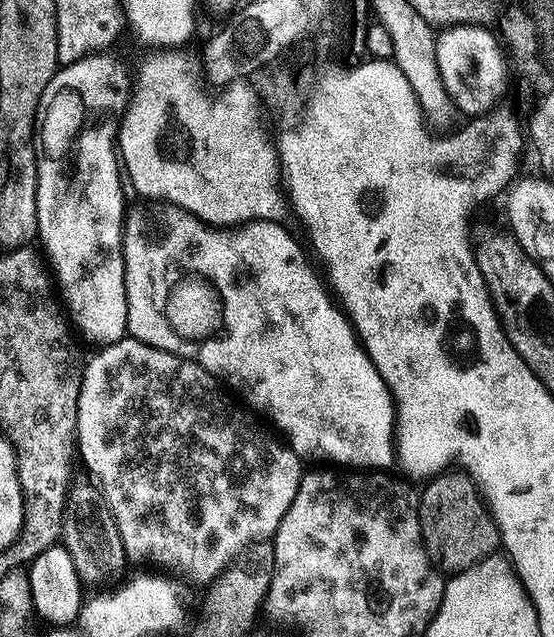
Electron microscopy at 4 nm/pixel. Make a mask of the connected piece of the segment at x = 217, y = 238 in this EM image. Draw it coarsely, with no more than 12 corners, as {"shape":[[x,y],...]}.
{"shape":[[122,219],[129,337],[318,464],[394,396],[285,225]]}

